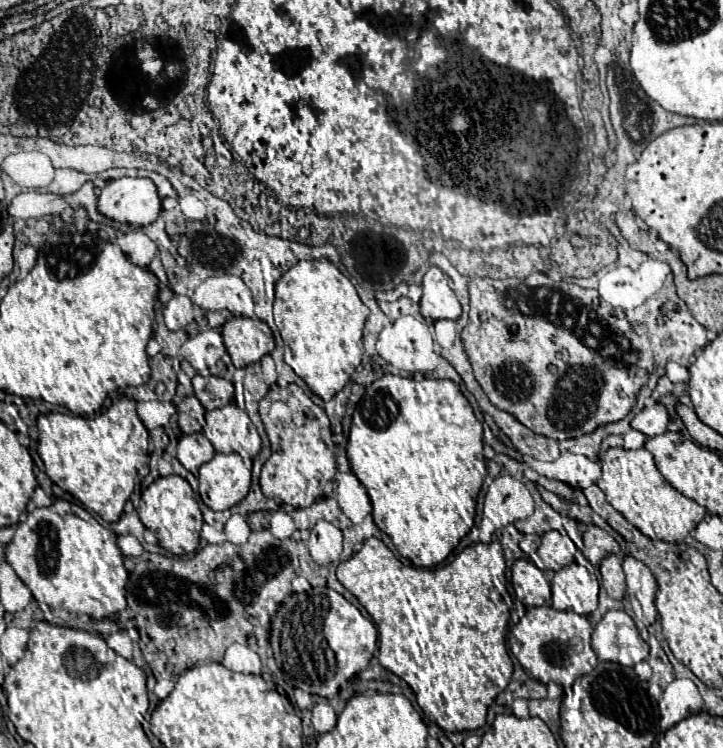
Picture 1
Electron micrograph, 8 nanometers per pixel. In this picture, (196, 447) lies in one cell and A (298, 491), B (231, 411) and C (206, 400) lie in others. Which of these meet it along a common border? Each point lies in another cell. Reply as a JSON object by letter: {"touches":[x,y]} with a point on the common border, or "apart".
{"A":"apart","B":{"touches":[209,441]},"C":"apart"}

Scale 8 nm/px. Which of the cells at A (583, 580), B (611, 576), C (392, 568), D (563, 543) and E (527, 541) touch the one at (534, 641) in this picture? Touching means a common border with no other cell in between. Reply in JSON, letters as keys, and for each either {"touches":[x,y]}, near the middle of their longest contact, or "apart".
{"A":{"touches":[569,610]},"B":"apart","C":{"touches":[507,645]},"D":"apart","E":"apart"}

